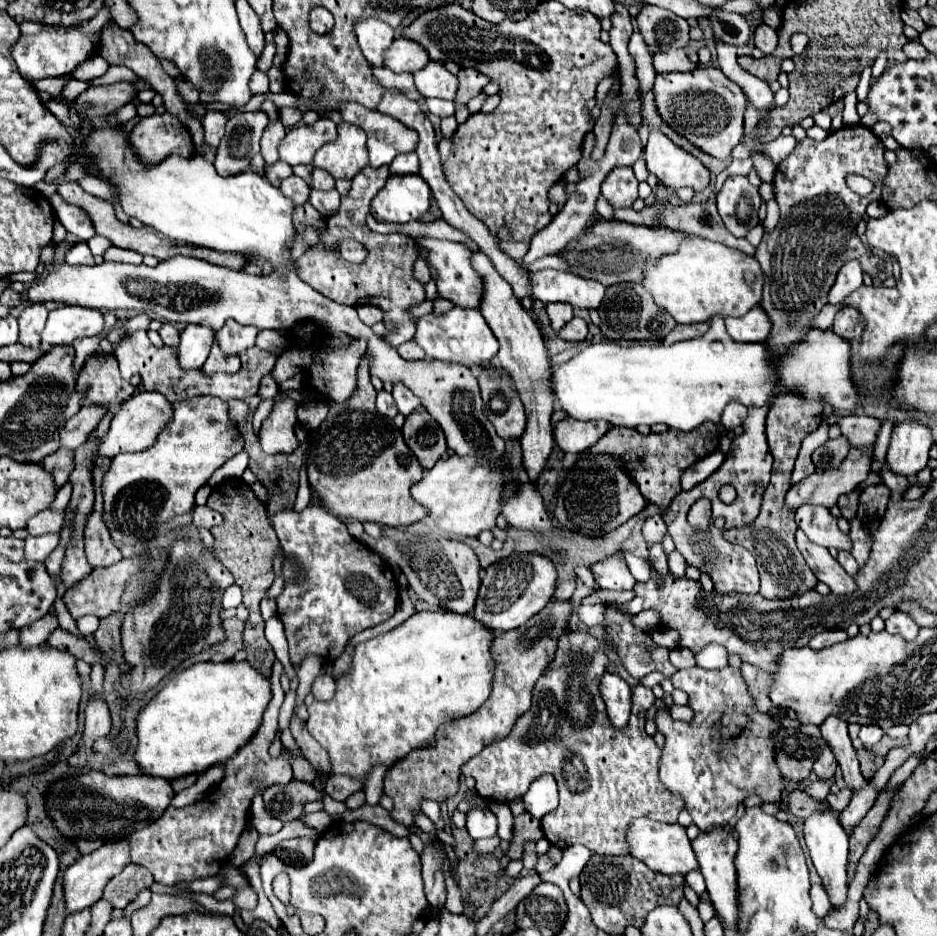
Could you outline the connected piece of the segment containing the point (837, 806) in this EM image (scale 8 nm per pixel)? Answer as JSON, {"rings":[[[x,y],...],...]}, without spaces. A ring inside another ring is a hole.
{"rings":[[[841,789],[837,795],[827,795],[827,803],[829,803],[829,807],[835,809],[837,813],[841,813],[841,811],[849,805],[849,799],[851,799],[849,789]]]}

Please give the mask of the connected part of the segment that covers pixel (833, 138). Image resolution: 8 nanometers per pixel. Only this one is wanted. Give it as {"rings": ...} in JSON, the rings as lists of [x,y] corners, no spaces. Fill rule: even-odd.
{"rings":[[[853,125],[829,133],[825,141],[813,141],[807,137],[797,143],[793,153],[781,165],[777,165],[773,187],[781,219],[773,231],[763,235],[755,251],[755,259],[765,275],[763,299],[759,305],[771,321],[771,333],[765,345],[775,361],[793,345],[801,343],[813,329],[811,321],[819,315],[821,307],[827,305],[829,289],[847,261],[857,259],[861,265],[867,265],[867,273],[873,279],[887,279],[893,275],[891,265],[871,255],[855,231],[867,205],[881,197],[879,191],[887,173],[883,153],[885,147],[871,129]],[[849,173],[867,177],[875,185],[873,193],[867,197],[853,193],[845,181]]]}

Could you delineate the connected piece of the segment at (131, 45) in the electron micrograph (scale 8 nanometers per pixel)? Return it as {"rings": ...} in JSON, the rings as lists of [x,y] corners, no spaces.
{"rings":[[[113,21],[111,23],[107,23],[105,27],[103,27],[103,35],[101,35],[101,45],[99,45],[99,55],[101,57],[105,57],[105,61],[109,61],[109,65],[125,65],[125,67],[129,67],[133,73],[137,73],[139,77],[143,77],[143,79],[147,79],[147,83],[157,91],[157,93],[161,93],[165,99],[163,99],[163,103],[167,105],[165,107],[165,111],[167,113],[171,113],[171,115],[175,115],[187,129],[189,129],[189,133],[191,133],[191,137],[193,137],[193,143],[195,143],[195,147],[197,149],[201,149],[203,145],[203,127],[201,127],[201,123],[197,121],[197,119],[191,119],[189,115],[187,115],[187,109],[189,109],[189,105],[177,95],[177,87],[175,87],[175,81],[161,69],[161,63],[159,63],[159,59],[157,57],[153,57],[153,53],[149,53],[149,49],[145,49],[145,45],[139,45],[137,41],[133,41],[133,35],[129,33],[129,31],[125,31],[125,29],[119,29]]]}

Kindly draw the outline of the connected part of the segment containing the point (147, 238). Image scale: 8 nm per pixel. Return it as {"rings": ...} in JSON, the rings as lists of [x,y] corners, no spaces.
{"rings":[[[59,163],[59,165],[55,165],[53,169],[49,169],[49,171],[45,173],[45,181],[47,181],[47,183],[57,183],[57,193],[59,193],[67,203],[77,205],[79,209],[83,209],[83,211],[89,215],[89,219],[93,221],[93,227],[95,227],[97,235],[107,237],[115,247],[131,249],[131,251],[137,251],[137,253],[141,253],[141,255],[153,255],[153,257],[157,257],[159,261],[165,261],[165,259],[169,259],[169,257],[173,257],[173,255],[181,255],[181,253],[183,253],[183,255],[197,257],[197,259],[209,261],[209,263],[213,263],[213,265],[221,265],[221,267],[237,269],[237,271],[245,265],[245,257],[239,257],[239,255],[225,255],[225,253],[213,253],[213,251],[211,251],[211,253],[203,253],[201,247],[191,247],[191,245],[179,245],[179,247],[175,247],[175,243],[171,243],[169,239],[161,239],[159,233],[152,233],[154,232],[153,228],[141,227],[133,229],[131,225],[121,223],[121,221],[115,217],[115,209],[113,209],[111,203],[107,203],[107,201],[99,199],[99,197],[93,197],[91,193],[85,193],[77,181],[63,181],[65,173],[67,173],[67,165],[65,165],[65,163]]]}

